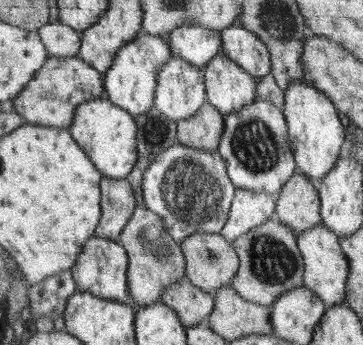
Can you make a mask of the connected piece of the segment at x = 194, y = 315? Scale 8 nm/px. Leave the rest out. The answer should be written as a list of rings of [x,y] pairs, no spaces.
[[[188,279],[171,283],[161,301],[177,311],[180,319],[188,328],[192,328],[209,318],[215,310],[215,295],[191,283]]]

